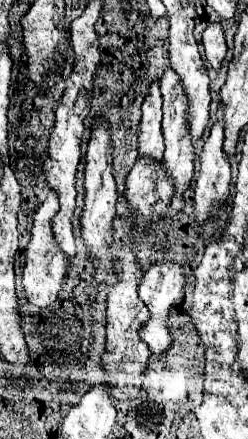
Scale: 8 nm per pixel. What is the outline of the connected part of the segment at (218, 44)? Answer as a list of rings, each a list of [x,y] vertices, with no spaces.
[[[209,22],[207,30],[203,32],[203,46],[205,46],[207,62],[213,66],[213,70],[219,70],[221,62],[227,54],[225,34],[223,34],[223,28],[219,22]]]

